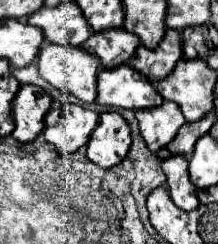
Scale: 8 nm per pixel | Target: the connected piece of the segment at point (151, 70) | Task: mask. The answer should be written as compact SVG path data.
M167 30L165 38L161 40L161 44L157 48L149 50L145 46L139 46L129 60L129 66L135 68L137 72L141 72L151 82L159 82L171 74L171 70L175 68L175 64L181 56L183 56L183 52L181 52L179 32Z

